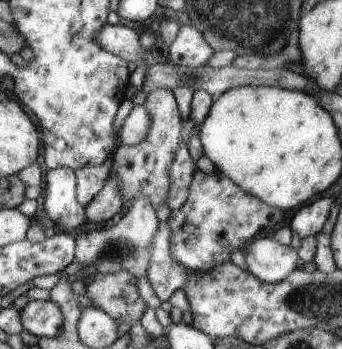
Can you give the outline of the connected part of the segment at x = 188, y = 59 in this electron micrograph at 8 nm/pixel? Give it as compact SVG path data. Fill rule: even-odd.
M184 24L177 32L177 38L172 44L164 47L170 64L183 68L200 68L207 66L213 54L209 42L196 27Z

